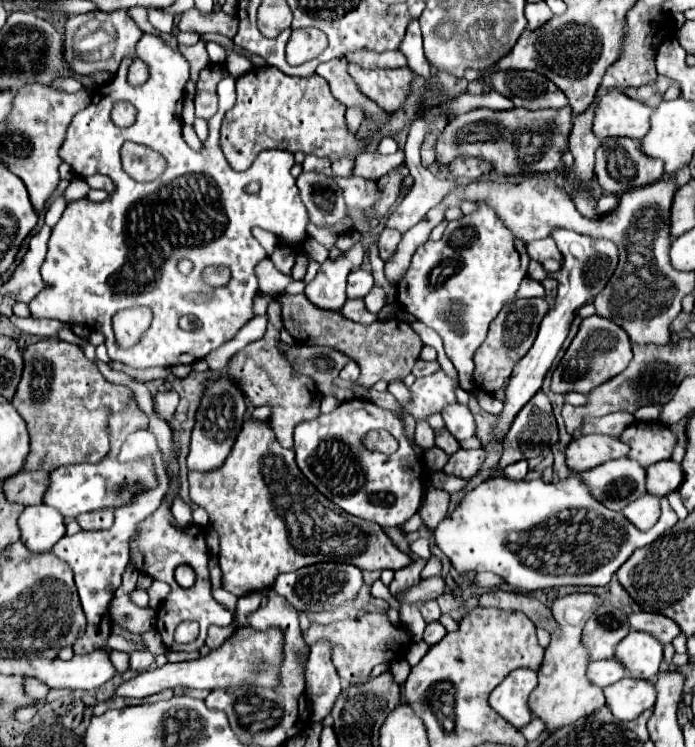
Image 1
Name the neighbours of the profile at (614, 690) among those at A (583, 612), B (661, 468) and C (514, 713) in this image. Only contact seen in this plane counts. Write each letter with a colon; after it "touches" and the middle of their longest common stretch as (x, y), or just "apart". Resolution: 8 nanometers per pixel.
A: touches (603, 697)
B: apart
C: apart

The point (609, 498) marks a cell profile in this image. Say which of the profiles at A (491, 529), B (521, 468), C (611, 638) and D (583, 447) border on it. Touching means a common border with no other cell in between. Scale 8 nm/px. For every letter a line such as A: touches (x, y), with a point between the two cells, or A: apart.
A: touches (594, 497)
B: apart
C: apart
D: touches (602, 463)

